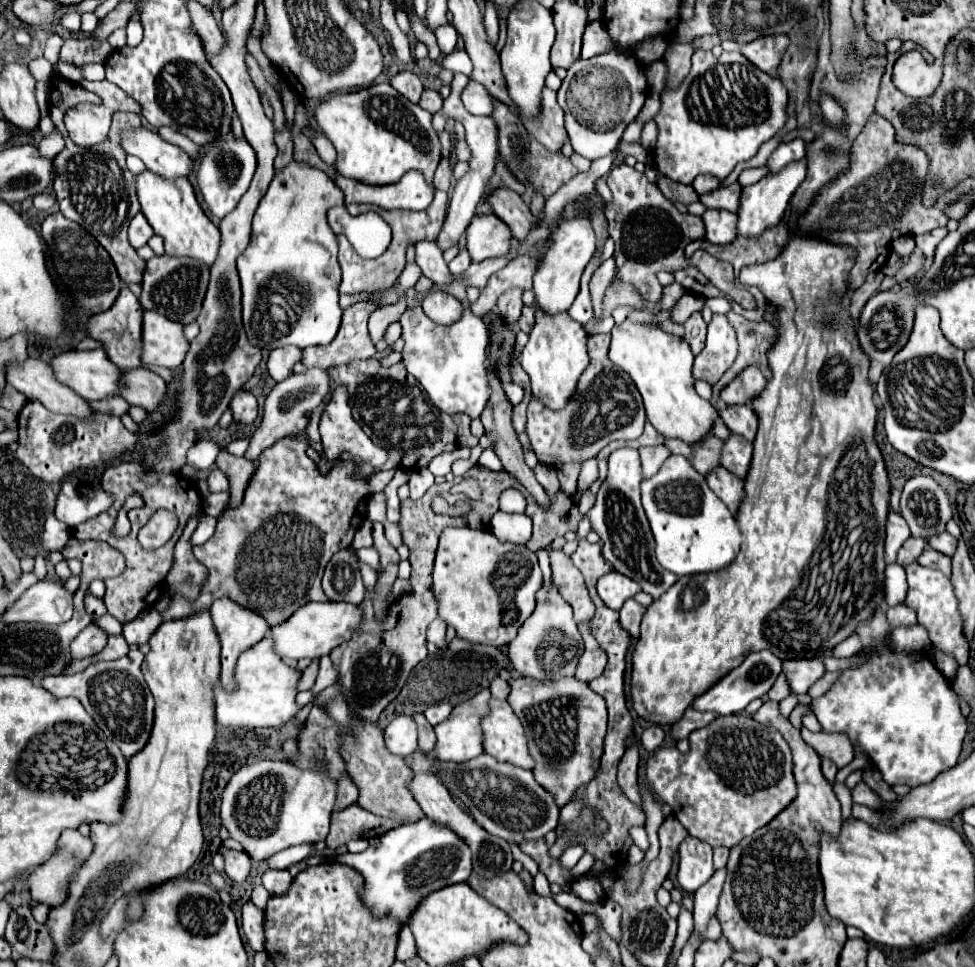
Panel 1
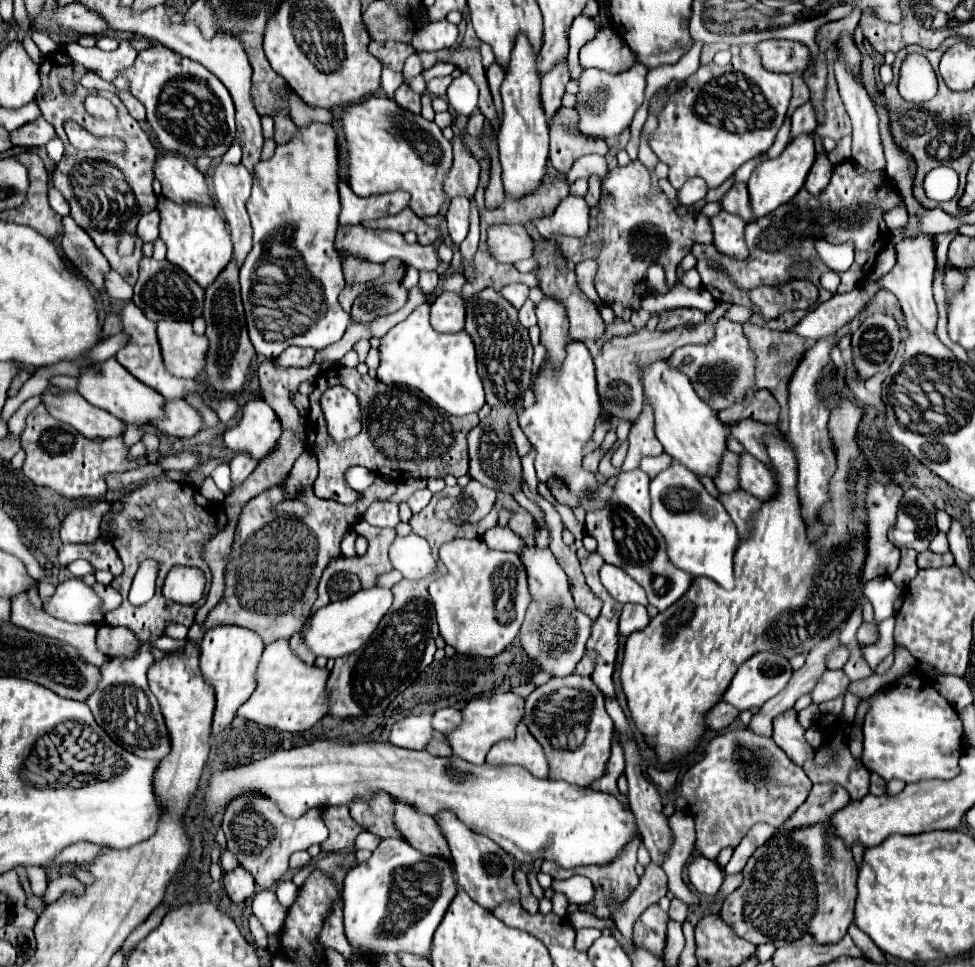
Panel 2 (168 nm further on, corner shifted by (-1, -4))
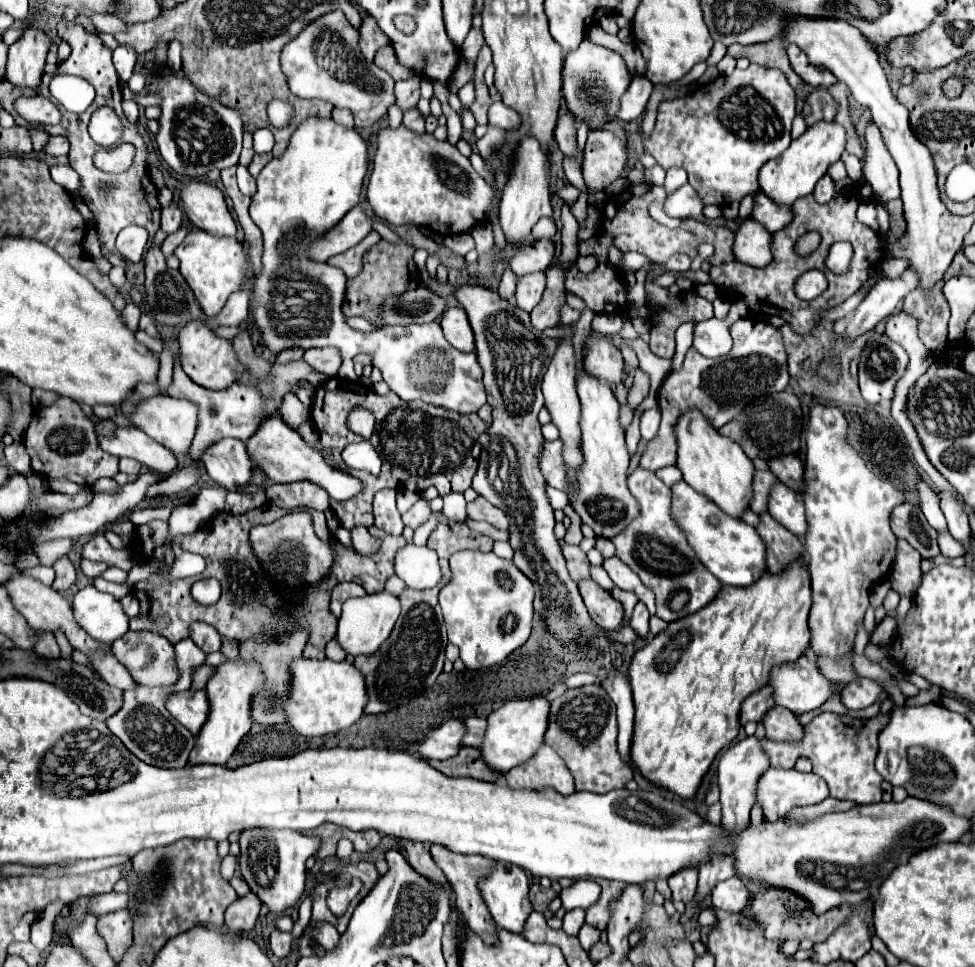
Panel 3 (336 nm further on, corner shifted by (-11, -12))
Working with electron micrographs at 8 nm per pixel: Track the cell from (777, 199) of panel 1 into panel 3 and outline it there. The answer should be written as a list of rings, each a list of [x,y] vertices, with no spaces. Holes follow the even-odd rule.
[[[819,120],[811,128],[807,128],[797,140],[791,142],[791,146],[779,156],[769,160],[761,172],[759,172],[759,186],[761,192],[765,192],[771,200],[777,204],[787,204],[791,206],[797,198],[803,198],[813,192],[817,180],[827,174],[827,168],[837,162],[845,150],[847,136],[845,128],[841,124]]]

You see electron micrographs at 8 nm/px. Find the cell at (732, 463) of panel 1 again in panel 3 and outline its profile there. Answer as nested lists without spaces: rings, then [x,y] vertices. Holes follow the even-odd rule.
[[[777,484],[769,496],[769,514],[795,536],[805,536],[807,520],[803,496],[785,484]]]

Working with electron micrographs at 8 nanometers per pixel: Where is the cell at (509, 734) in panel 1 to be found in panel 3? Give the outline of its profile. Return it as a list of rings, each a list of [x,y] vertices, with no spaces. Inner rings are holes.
[[[547,744],[539,748],[539,752],[527,760],[527,764],[511,768],[505,778],[507,784],[517,790],[553,788],[563,796],[575,792],[575,782],[569,768],[563,764],[563,760],[559,760],[559,756],[555,756],[551,748],[547,748]]]

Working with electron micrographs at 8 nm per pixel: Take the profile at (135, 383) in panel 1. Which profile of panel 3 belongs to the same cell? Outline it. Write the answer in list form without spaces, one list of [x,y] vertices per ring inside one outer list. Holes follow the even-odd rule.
[[[223,438],[207,448],[203,464],[209,476],[225,490],[239,490],[249,486],[253,474],[253,462],[247,456],[245,442],[235,438]]]

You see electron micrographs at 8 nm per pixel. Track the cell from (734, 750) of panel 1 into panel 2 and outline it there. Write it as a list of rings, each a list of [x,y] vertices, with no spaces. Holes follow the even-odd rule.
[[[737,728],[727,730],[725,734],[719,734],[707,742],[703,760],[689,768],[689,772],[679,782],[677,792],[693,810],[689,812],[689,816],[695,820],[695,850],[705,858],[717,858],[723,848],[737,848],[741,838],[755,824],[765,822],[773,828],[779,828],[783,822],[787,822],[793,812],[807,800],[811,786],[813,782],[803,772],[803,768],[797,768],[771,738],[759,736],[749,728]]]

